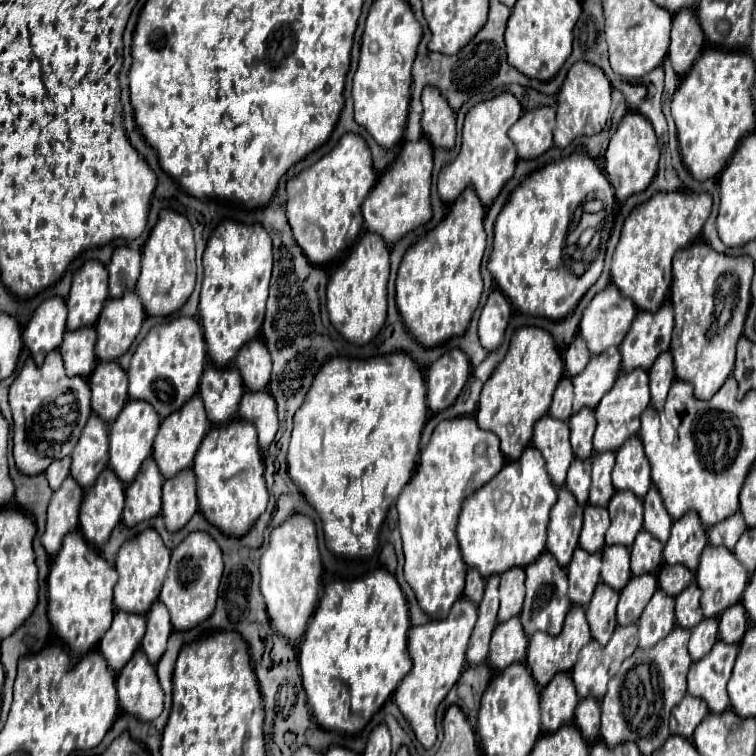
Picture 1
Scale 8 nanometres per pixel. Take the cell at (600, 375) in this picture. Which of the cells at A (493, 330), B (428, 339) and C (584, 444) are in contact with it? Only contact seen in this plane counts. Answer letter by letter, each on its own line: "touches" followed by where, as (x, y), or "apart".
A: apart
B: apart
C: touches (584, 407)

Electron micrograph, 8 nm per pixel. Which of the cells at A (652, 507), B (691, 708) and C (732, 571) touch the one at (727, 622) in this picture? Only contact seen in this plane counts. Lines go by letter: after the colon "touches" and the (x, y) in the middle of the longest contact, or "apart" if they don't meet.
A: apart
B: apart
C: touches (728, 607)

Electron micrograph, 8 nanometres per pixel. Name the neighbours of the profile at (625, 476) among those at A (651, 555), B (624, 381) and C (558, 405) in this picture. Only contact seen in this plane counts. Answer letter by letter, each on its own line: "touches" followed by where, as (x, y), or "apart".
A: apart
B: touches (626, 441)
C: apart

